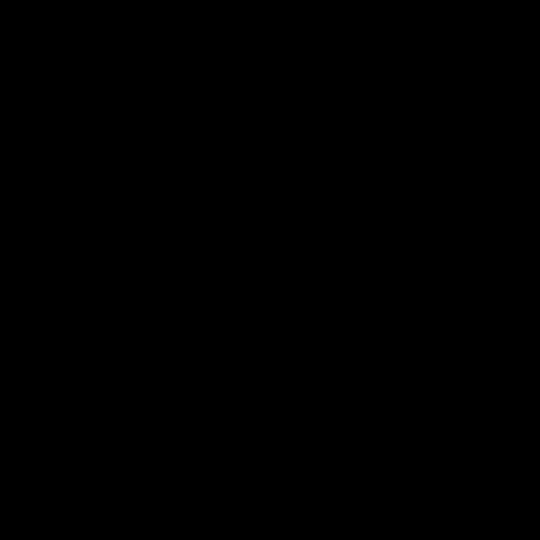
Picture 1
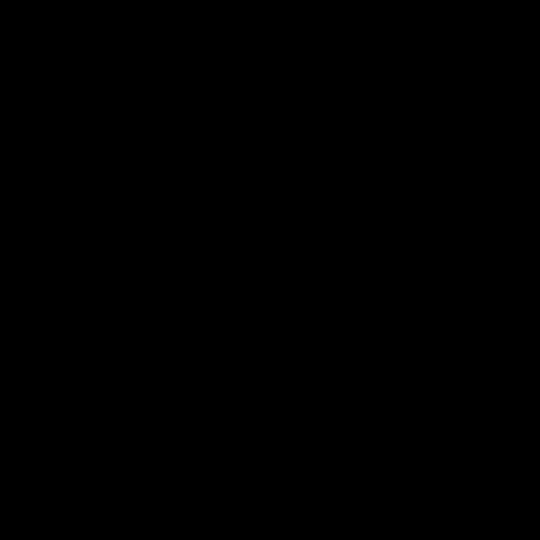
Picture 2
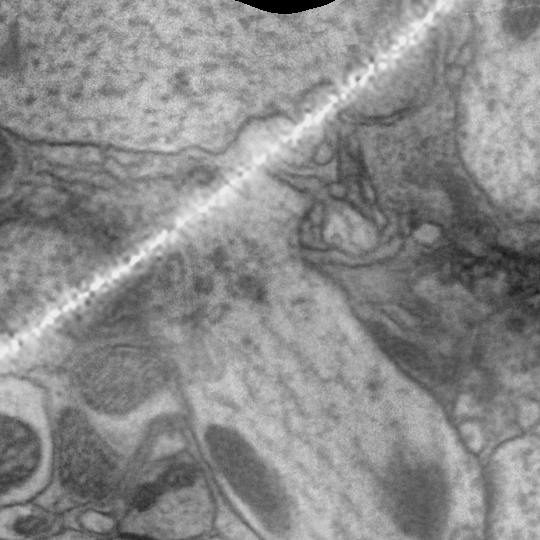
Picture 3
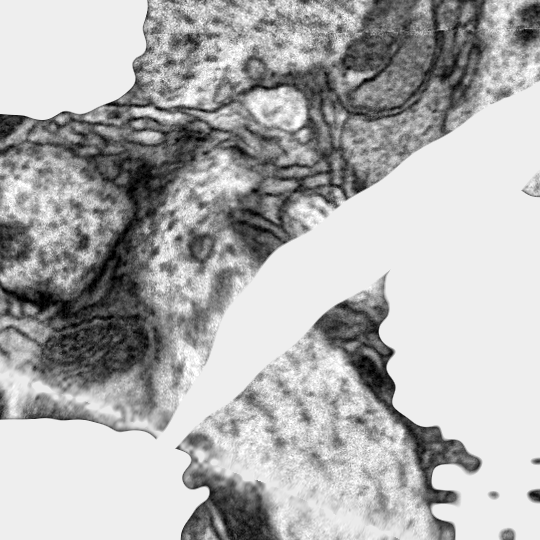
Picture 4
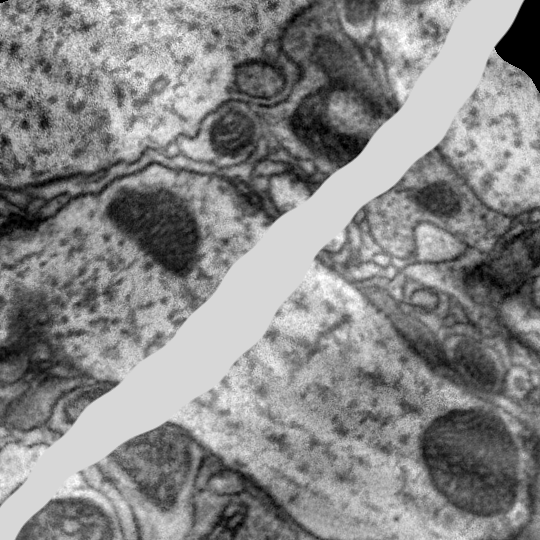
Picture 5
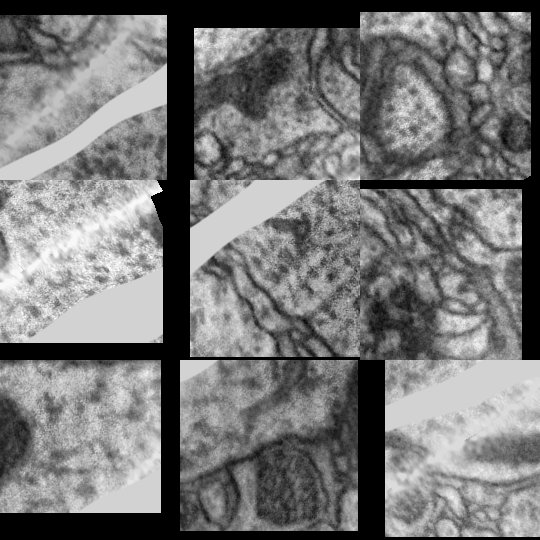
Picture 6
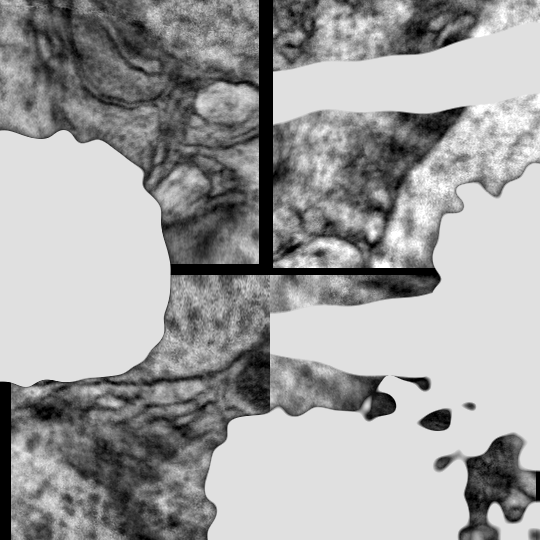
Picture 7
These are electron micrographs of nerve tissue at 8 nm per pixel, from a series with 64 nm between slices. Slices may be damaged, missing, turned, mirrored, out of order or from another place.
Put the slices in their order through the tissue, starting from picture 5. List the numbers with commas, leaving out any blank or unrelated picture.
5, 6, 3, 7, 4

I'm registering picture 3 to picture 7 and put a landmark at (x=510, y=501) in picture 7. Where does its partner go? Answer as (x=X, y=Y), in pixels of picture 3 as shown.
(x=63, y=494)

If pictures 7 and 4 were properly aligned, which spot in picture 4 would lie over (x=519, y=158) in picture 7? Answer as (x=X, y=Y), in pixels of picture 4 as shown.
(x=295, y=418)

